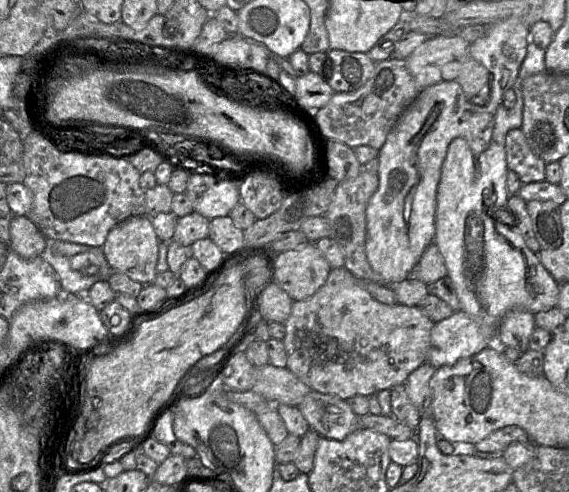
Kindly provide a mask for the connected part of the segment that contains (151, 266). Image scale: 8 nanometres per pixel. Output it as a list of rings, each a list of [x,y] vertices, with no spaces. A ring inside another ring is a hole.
[[[134,216],[118,223],[110,230],[102,248],[113,272],[123,273],[142,285],[154,282],[157,275],[159,239],[149,216]]]

